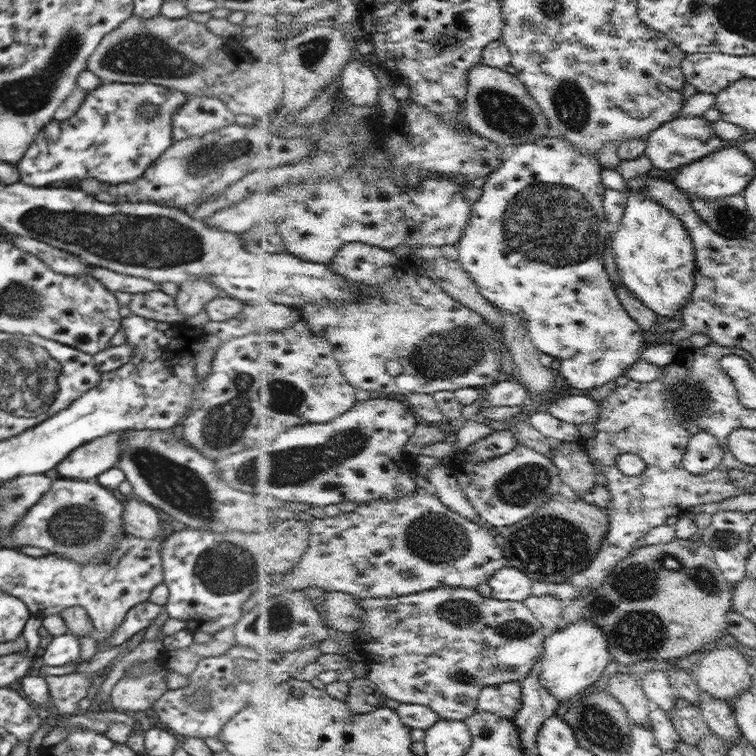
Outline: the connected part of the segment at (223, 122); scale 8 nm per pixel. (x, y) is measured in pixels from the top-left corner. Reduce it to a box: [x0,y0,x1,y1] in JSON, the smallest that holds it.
[172,95,237,142]

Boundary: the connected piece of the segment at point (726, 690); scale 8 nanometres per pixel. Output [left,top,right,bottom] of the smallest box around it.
[694,646,752,706]

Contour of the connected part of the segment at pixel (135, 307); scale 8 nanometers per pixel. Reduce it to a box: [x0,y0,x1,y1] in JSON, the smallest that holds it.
[128,291,184,324]

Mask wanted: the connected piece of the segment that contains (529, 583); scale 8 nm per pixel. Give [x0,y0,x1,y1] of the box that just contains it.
[489,566,535,602]

